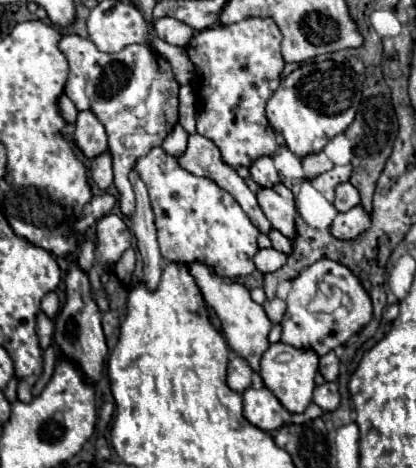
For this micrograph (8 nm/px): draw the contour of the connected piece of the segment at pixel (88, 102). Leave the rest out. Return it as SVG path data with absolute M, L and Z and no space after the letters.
M63 34L59 50L69 64L65 94L73 100L77 110L91 110L105 126L109 136L109 154L113 162L115 188L119 192L119 206L125 216L133 214L135 194L129 182L129 170L135 160L145 156L153 146L161 146L165 136L177 124L177 94L179 84L165 58L149 50L145 44L129 44L121 52L99 52L91 40L77 34Z

